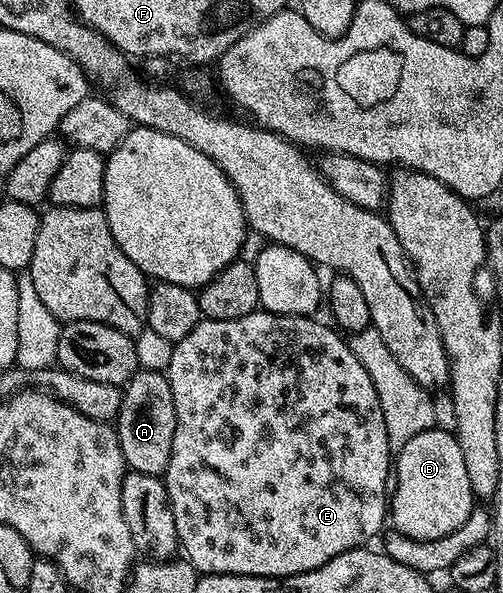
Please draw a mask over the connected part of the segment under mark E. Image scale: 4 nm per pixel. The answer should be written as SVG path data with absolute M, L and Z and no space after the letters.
M257 311L242 319L200 320L186 339L172 346L172 358L166 370L174 395L176 430L170 463L166 470L168 498L174 511L174 523L180 536L180 549L197 574L233 573L251 577L289 577L322 567L348 549L361 548L376 532L385 528L390 513L390 446L386 419L378 403L378 391L358 363L347 340L331 324L323 325L312 315Z

